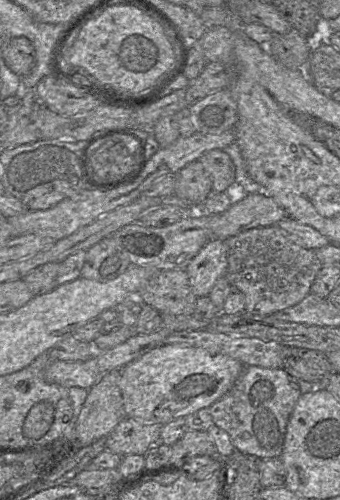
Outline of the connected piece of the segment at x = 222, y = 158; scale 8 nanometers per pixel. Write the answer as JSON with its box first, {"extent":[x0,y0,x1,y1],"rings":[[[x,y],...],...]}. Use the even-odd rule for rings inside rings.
{"extent":[198,150,235,193],"rings":[[[211,150],[198,159],[212,183],[213,193],[232,192],[235,183],[235,166],[223,150]]]}

